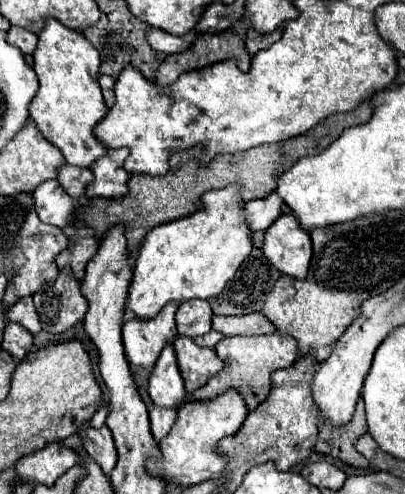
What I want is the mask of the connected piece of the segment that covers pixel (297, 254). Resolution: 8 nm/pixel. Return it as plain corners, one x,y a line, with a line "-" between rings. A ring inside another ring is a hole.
279,215
277,221
267,229
263,251
281,273
295,279
305,279
313,255
311,237
307,231
303,231
303,227
299,227
293,215

